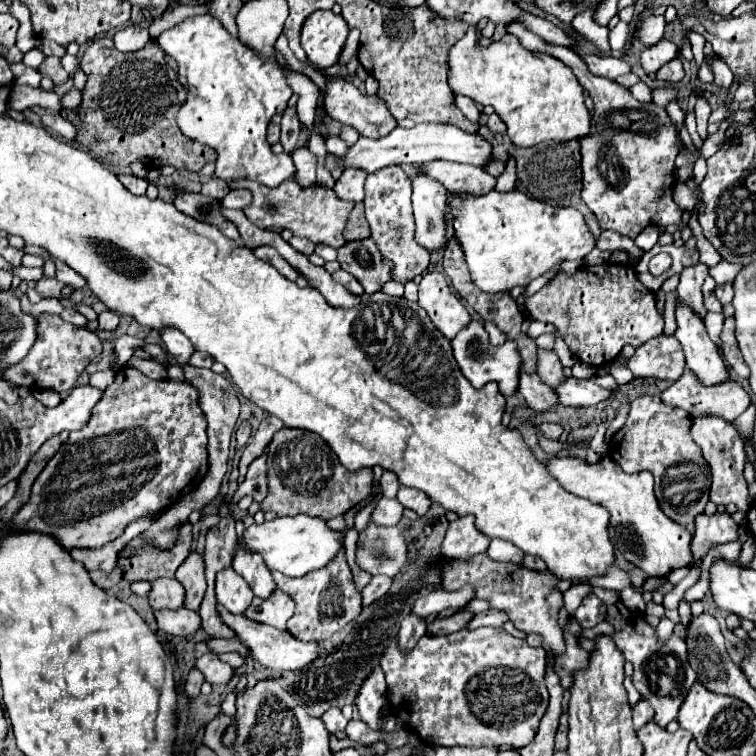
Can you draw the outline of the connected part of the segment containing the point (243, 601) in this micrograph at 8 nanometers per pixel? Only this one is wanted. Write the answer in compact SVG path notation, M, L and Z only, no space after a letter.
M225 568L217 572L215 594L217 594L217 602L223 604L233 614L243 614L253 600L253 592L249 584L245 584L245 580L233 568Z

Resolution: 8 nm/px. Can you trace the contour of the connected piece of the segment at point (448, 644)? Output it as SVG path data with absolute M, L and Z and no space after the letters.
M503 628L459 630L447 636L425 634L417 646L405 656L393 638L381 668L387 678L387 700L391 712L397 714L407 728L415 730L427 744L467 746L467 748L515 748L521 750L533 742L537 724L549 706L549 690L545 686L547 652L533 648L525 638L515 638Z

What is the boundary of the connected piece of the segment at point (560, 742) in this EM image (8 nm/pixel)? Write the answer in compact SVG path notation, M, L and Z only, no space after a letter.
M567 714L561 716L559 730L555 736L555 750L565 750L565 748L567 748Z

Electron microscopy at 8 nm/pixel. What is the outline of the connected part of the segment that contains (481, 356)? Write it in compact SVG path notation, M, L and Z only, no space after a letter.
M471 320L465 330L461 330L453 342L453 354L455 354L455 360L463 372L463 376L475 386L475 388L483 388L487 382L495 380L501 388L501 392L505 396L513 394L517 390L517 384L519 384L519 366L521 366L521 358L519 358L519 352L517 352L517 346L513 342L505 342L503 346L489 346L489 340L487 340L487 332L483 328L481 322L477 320Z

